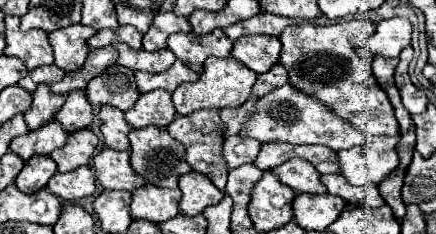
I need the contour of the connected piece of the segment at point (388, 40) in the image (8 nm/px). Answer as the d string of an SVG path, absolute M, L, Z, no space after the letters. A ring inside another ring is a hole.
M389 18L377 22L377 32L369 38L369 50L387 58L397 58L411 44L411 22L407 18Z

